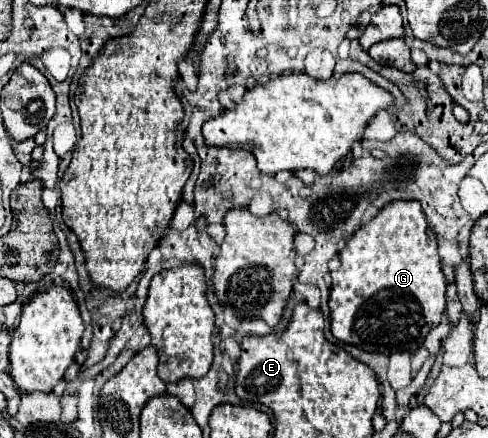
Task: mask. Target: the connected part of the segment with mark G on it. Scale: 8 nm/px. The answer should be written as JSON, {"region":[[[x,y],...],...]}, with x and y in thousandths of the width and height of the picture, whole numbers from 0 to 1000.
{"region":[[[803,459],[787,468],[770,495],[742,514],[713,559],[693,578],[697,610],[680,619],[676,655],[676,751],[680,765],[705,783],[730,788],[746,801],[811,806],[852,801],[885,747],[902,737],[914,701],[914,632],[906,623],[893,541],[877,527],[877,505],[857,459]]]}

